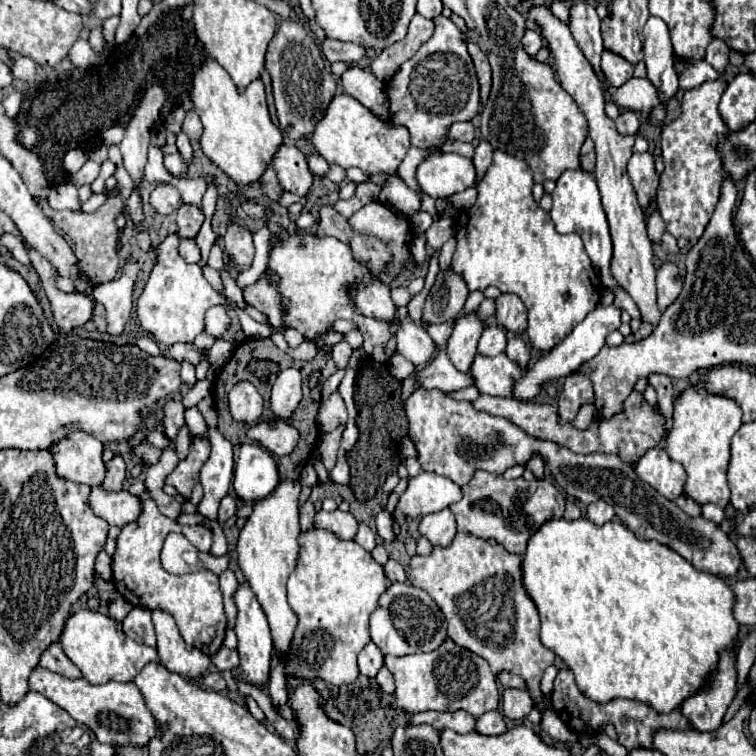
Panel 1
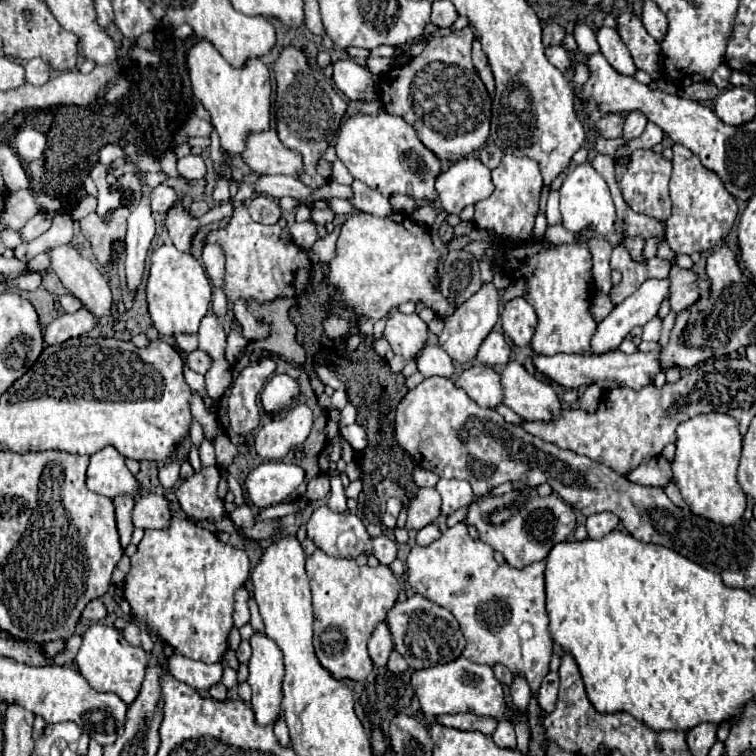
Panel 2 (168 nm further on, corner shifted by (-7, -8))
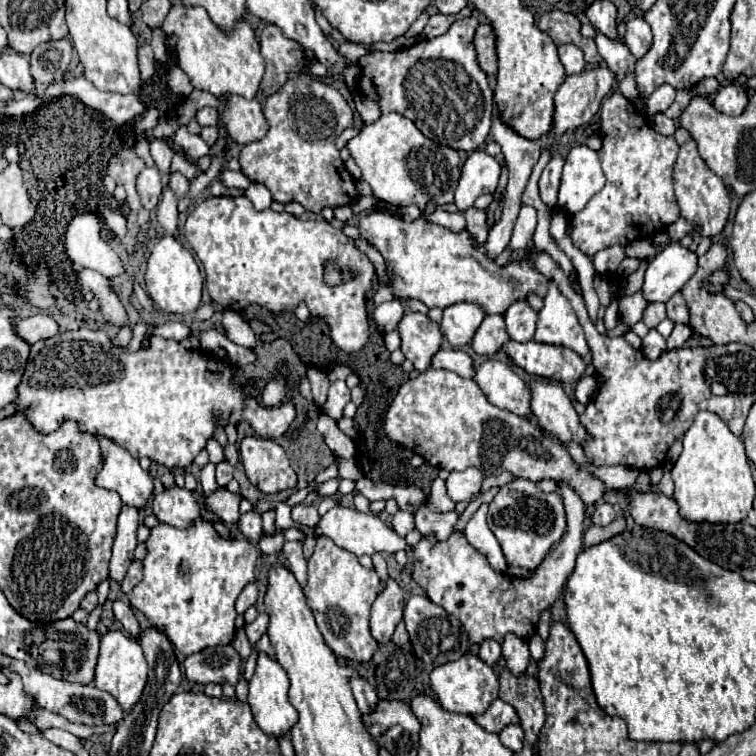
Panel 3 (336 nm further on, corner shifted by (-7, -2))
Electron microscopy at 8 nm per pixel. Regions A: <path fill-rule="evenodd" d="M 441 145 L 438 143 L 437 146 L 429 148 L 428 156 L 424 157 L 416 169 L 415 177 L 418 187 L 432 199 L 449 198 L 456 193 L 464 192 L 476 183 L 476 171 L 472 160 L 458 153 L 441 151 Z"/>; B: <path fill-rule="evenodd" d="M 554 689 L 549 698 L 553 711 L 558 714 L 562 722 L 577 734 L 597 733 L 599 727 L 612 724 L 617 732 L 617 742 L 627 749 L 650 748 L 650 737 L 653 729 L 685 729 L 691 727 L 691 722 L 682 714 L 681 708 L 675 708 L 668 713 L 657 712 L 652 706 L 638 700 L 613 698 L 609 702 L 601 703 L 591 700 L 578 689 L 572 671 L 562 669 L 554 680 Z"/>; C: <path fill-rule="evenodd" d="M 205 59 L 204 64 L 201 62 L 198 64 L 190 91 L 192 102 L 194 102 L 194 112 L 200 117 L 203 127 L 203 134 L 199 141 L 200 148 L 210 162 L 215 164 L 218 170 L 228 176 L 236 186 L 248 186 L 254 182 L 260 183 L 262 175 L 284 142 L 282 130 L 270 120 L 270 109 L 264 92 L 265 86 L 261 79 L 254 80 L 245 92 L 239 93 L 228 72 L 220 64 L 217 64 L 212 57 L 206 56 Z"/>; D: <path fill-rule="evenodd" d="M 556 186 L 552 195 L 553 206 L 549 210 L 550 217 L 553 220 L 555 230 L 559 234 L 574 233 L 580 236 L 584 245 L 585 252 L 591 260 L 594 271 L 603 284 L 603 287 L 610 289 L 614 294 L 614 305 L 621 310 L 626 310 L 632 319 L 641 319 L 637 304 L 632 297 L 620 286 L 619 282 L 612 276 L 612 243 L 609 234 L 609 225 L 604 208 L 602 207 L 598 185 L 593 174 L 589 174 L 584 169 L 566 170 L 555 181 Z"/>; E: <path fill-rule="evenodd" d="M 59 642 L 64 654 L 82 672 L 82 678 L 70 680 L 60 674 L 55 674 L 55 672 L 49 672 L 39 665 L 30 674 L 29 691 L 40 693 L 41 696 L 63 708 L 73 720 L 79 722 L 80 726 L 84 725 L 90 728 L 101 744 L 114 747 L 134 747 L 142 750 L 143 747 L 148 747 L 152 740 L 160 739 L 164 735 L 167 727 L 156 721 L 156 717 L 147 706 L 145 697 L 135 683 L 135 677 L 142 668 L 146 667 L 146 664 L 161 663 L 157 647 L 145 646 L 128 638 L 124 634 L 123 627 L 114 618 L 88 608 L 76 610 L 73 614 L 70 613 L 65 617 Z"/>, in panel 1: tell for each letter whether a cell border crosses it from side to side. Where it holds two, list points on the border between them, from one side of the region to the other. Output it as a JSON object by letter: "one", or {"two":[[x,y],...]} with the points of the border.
{"A":"one","B":"one","C":"one","D":"one","E":{"two":[[82,677],[92,683],[104,683],[110,680],[134,681]]}}

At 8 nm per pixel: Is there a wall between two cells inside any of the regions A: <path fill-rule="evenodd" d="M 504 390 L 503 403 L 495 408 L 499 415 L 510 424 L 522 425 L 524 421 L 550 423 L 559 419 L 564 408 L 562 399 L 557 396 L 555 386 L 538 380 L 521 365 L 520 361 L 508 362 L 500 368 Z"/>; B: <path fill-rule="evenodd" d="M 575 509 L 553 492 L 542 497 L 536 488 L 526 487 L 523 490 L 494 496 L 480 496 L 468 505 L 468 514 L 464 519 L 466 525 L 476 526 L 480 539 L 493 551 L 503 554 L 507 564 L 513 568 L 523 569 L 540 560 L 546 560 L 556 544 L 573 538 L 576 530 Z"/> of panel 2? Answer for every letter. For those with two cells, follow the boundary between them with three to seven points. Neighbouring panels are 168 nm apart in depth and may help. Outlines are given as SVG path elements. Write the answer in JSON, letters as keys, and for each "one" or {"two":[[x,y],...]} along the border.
{"A":{"two":[[502,404],[513,409],[524,420]]},"B":"one"}

